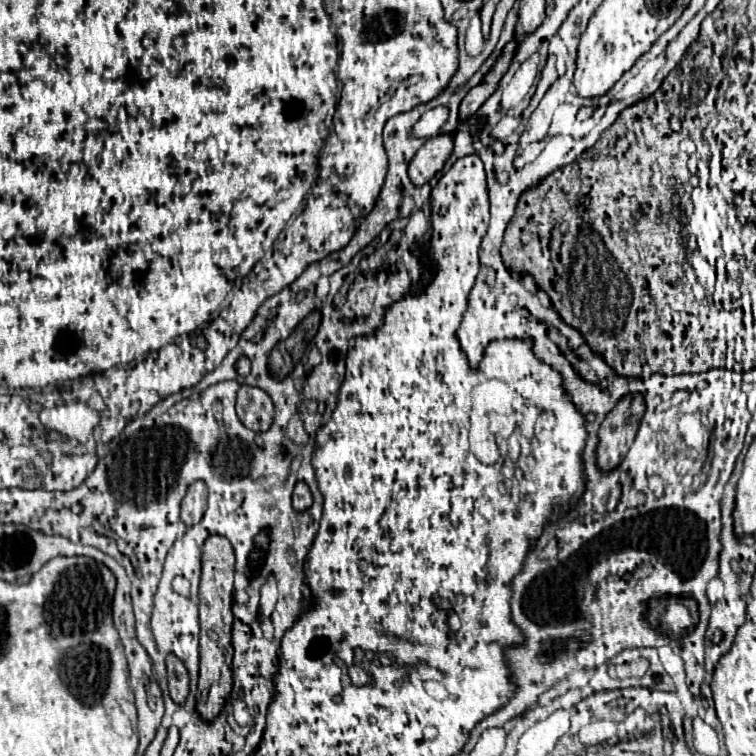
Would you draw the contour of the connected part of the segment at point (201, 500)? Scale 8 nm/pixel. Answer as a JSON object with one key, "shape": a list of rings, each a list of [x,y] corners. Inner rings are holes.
{"shape":[[[202,480],[194,482],[188,488],[188,492],[182,500],[182,512],[180,512],[180,518],[186,526],[194,526],[202,520],[202,516],[206,512],[206,498],[208,498],[208,490]]]}

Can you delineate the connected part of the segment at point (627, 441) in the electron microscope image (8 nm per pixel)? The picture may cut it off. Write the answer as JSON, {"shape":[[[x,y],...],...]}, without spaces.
{"shape":[[[628,394],[600,424],[596,464],[602,472],[610,472],[622,462],[624,452],[634,442],[642,414],[644,414],[642,396]]]}

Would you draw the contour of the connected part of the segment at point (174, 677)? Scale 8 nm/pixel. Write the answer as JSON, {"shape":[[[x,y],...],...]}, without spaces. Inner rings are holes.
{"shape":[[[174,654],[166,656],[166,666],[168,666],[168,688],[170,688],[170,698],[176,704],[184,704],[190,692],[190,678],[188,678],[188,670],[182,664],[182,660],[178,660]]]}

